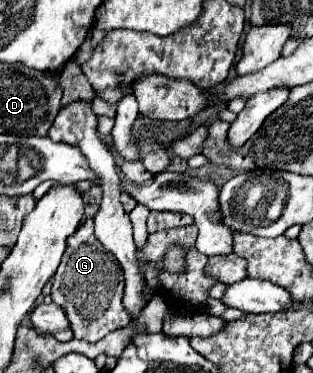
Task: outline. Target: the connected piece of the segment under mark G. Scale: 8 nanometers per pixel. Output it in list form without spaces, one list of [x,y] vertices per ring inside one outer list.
[[[87,218],[67,240],[67,250],[53,276],[53,302],[65,310],[75,338],[99,342],[109,332],[131,322],[129,312],[123,310],[123,290],[123,270],[111,252],[99,250],[99,240],[93,234],[93,218]]]

